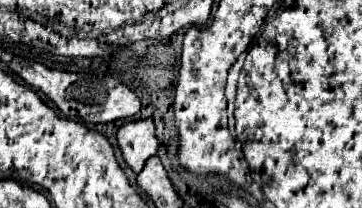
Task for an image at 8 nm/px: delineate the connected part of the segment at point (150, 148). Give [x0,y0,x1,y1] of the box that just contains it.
[118,120,158,174]

